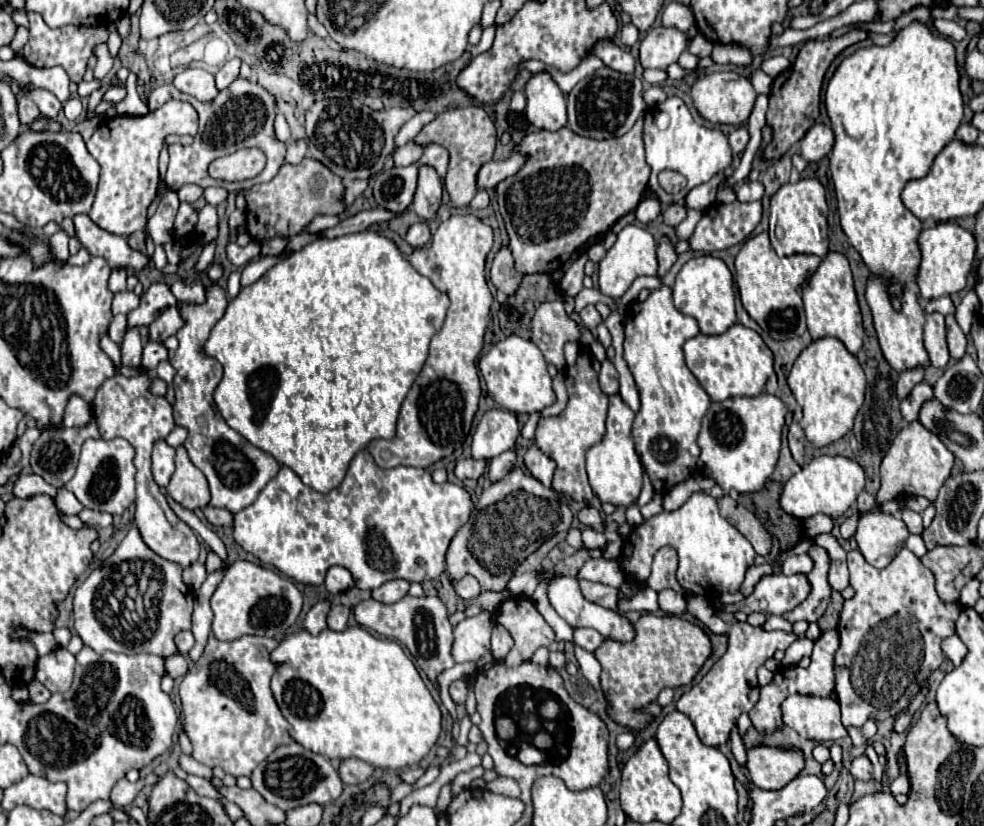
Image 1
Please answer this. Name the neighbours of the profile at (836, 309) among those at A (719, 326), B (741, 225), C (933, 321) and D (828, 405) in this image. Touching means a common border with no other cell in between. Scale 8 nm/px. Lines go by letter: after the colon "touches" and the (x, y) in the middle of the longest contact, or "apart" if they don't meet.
A: apart
B: apart
C: apart
D: touches (837, 339)

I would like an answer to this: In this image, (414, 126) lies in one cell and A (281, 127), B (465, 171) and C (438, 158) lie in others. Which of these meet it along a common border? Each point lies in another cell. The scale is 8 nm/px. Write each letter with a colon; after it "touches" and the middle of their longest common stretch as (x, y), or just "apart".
A: apart
B: touches (423, 127)
C: apart

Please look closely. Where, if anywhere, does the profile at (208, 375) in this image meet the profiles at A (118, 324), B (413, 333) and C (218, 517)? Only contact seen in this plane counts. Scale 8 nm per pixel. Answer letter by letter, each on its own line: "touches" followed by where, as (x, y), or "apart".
A: apart
B: touches (215, 390)
C: touches (222, 508)

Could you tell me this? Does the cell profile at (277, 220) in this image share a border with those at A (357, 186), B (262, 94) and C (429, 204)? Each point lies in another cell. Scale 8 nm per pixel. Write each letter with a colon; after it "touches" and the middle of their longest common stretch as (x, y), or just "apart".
A: touches (343, 195)
B: touches (265, 181)
C: apart

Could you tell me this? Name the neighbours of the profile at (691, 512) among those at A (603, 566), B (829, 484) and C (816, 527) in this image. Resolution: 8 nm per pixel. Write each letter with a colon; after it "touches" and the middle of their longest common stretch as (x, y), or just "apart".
A: touches (622, 569)
B: apart
C: apart

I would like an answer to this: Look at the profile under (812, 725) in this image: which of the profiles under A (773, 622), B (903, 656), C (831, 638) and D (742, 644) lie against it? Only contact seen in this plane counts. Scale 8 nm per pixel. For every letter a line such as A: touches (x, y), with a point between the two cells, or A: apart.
A: apart
B: touches (840, 715)
C: touches (799, 695)
D: apart

